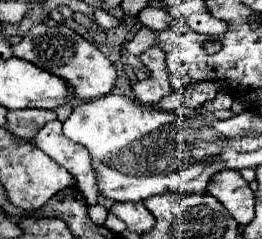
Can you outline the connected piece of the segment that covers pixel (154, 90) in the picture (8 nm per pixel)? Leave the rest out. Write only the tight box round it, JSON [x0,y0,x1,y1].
[133,46,175,104]

